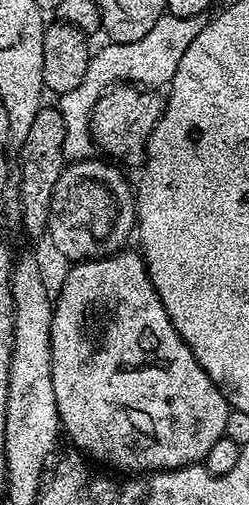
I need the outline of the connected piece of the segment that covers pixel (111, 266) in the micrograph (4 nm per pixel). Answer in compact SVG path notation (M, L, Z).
M133 250L122 251L120 254L111 256L103 256L100 260L83 260L72 265L73 268L69 272L69 277L61 284L61 293L56 293L55 303L53 305L53 325L50 332L50 350L51 350L51 374L54 380L55 402L58 404L58 418L60 420L60 427L63 429L64 435L69 435L69 440L76 451L84 454L90 461L98 462L102 460L105 464L110 464L113 468L126 468L126 473L129 474L145 474L150 470L168 470L170 468L185 468L188 464L199 464L204 461L207 450L211 450L211 446L215 446L215 442L219 442L225 436L225 427L227 426L228 414L231 411L229 403L223 398L223 394L215 386L215 382L211 382L211 378L203 370L203 366L199 366L199 362L191 350L183 342L181 335L175 330L175 326L171 322L171 318L167 314L167 310L163 306L163 302L159 298L159 294L155 290L155 286L149 281L149 271L145 269L145 257L141 255L140 251Z

